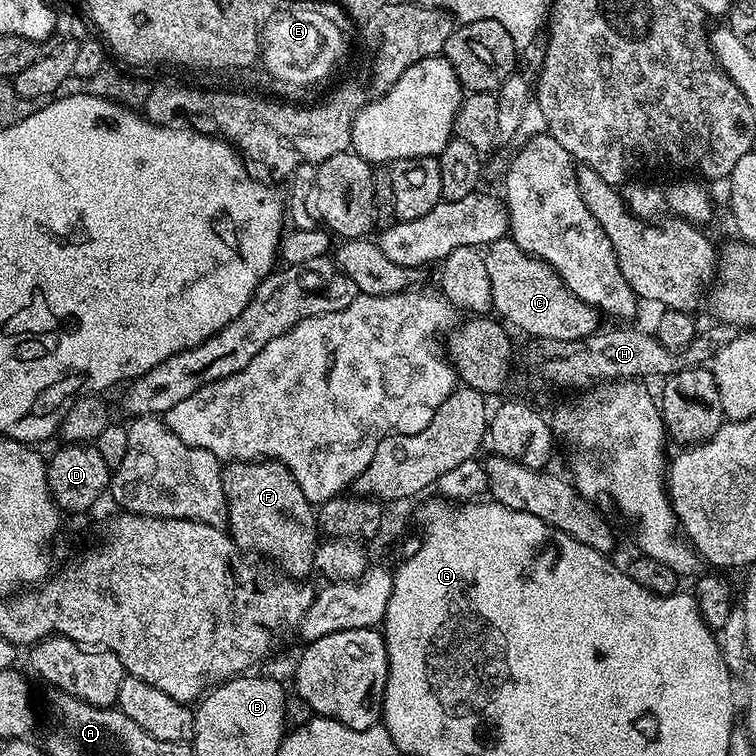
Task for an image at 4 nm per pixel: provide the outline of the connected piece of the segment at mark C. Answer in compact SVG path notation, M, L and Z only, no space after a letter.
M511 238L495 240L483 249L487 275L490 278L490 294L495 315L505 325L518 328L528 338L538 340L581 340L592 336L598 330L597 313L583 304L562 282L560 275L544 260L526 254Z

